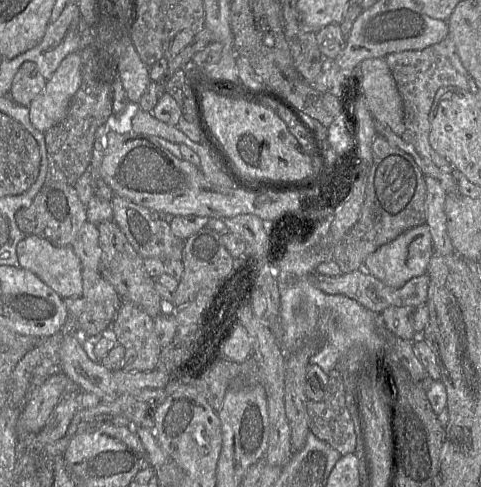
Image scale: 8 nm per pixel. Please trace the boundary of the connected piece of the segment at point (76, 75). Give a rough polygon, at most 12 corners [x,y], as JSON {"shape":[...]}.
{"shape":[[79,52],[66,56],[29,105],[39,131],[64,120],[82,83]]}

